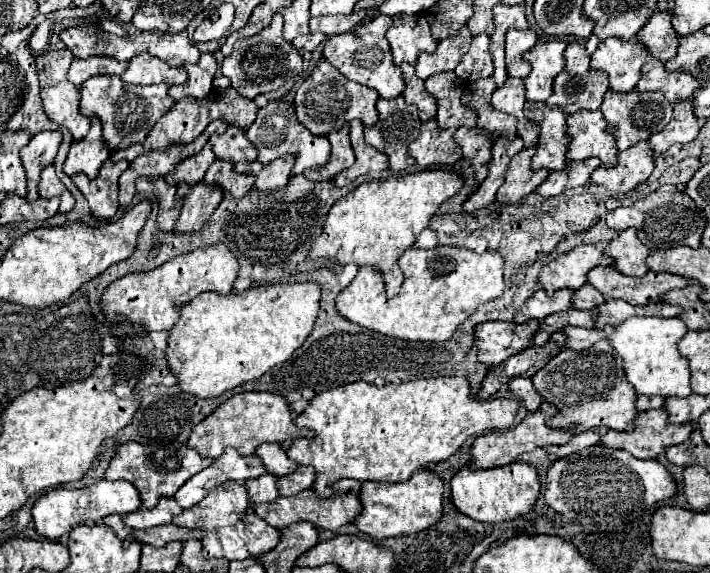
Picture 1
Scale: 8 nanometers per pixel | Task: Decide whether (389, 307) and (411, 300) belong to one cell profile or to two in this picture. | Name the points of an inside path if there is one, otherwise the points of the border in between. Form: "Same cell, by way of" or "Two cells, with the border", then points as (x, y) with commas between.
Same cell, by way of (400, 301)

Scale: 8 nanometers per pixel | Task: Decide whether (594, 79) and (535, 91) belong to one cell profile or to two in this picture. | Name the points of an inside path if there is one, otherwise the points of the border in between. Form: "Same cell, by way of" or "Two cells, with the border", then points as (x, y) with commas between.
Two cells, with the border (546, 102), (553, 94), (553, 83), (556, 76), (564, 70), (564, 54), (567, 44)

